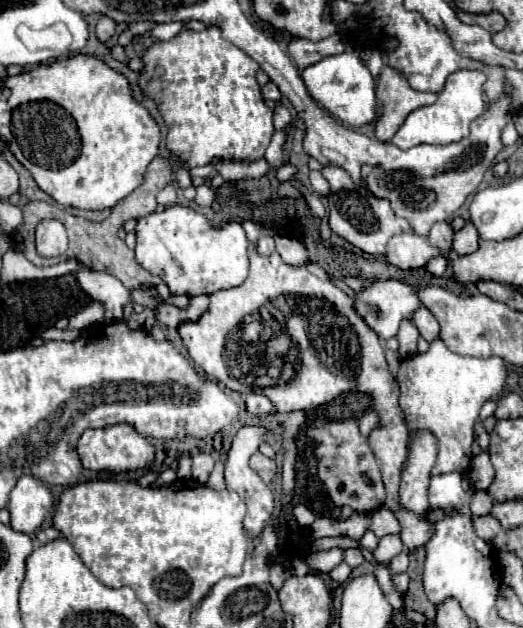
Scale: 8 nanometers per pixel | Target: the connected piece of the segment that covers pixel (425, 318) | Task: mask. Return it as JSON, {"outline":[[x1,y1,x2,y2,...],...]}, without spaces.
{"outline":[[420,307,420,311,416,311,416,315,412,315,412,323,416,325,416,329,420,331,420,335,430,343,438,337,440,333,440,327,438,327,438,321,434,319,434,315,426,309,426,307]]}

